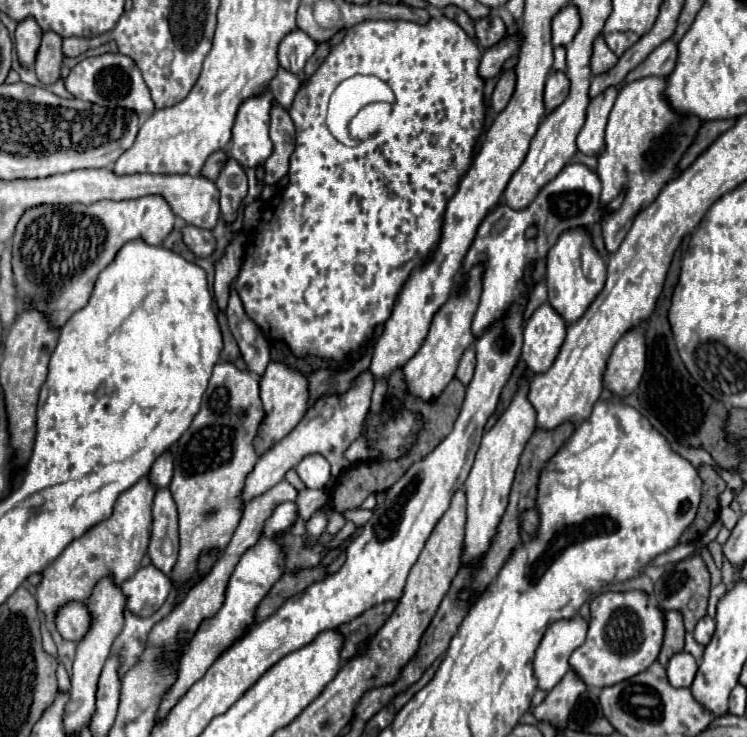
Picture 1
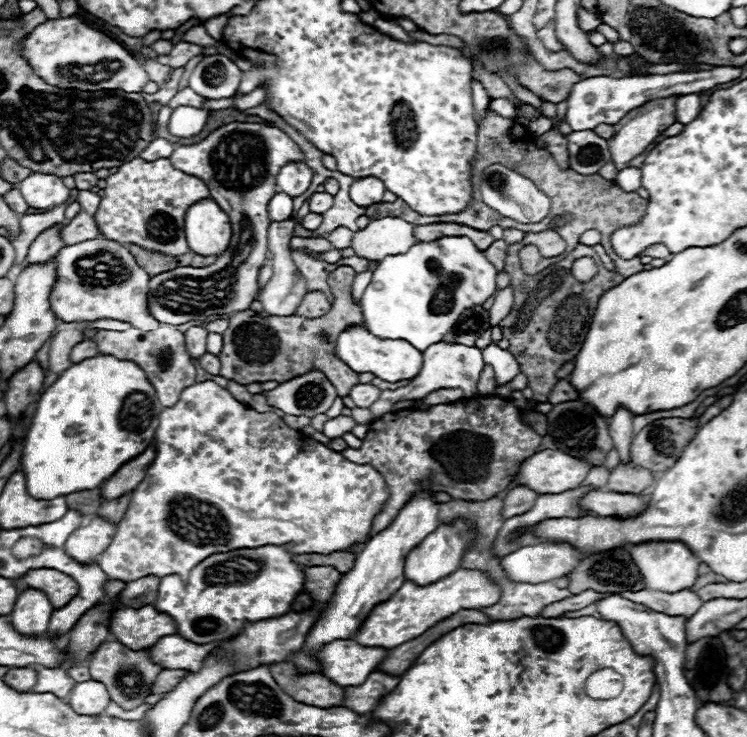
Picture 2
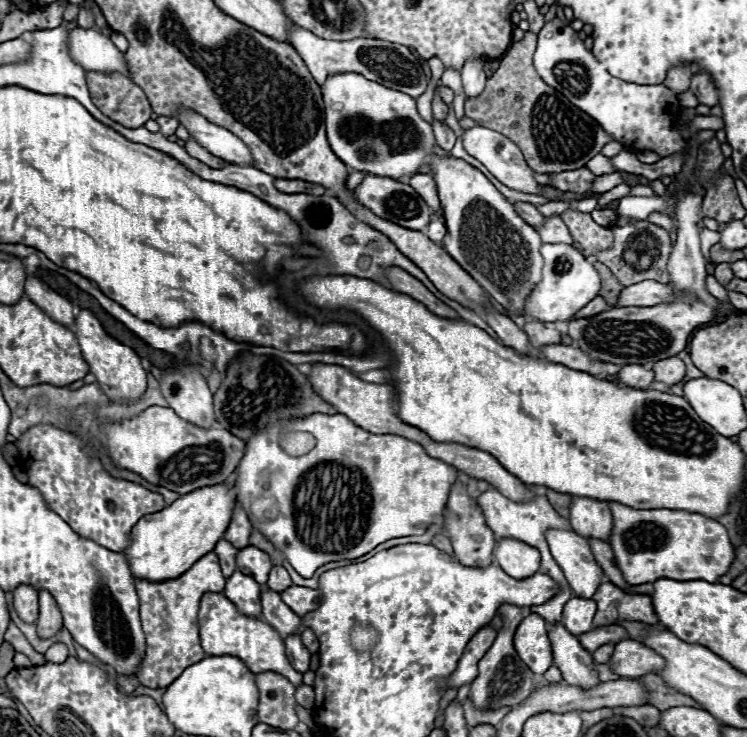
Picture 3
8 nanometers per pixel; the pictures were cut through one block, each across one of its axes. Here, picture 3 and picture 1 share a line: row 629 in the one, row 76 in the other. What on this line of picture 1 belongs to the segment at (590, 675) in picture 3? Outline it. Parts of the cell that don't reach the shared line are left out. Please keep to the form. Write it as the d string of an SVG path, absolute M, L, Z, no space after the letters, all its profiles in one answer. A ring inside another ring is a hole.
M552 72L546 80L546 88L544 88L544 108L546 112L552 112L554 108L558 108L566 94L568 94L568 78L564 72Z

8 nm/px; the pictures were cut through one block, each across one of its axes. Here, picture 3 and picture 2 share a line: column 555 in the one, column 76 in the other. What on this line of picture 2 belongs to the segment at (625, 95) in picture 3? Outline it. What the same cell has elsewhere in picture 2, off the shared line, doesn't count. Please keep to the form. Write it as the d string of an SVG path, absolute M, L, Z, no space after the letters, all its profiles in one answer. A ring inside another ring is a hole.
M58 18L40 24L24 42L24 56L32 64L34 72L60 88L78 90L124 90L142 92L148 84L144 66L116 40L106 34L84 26L76 18Z

